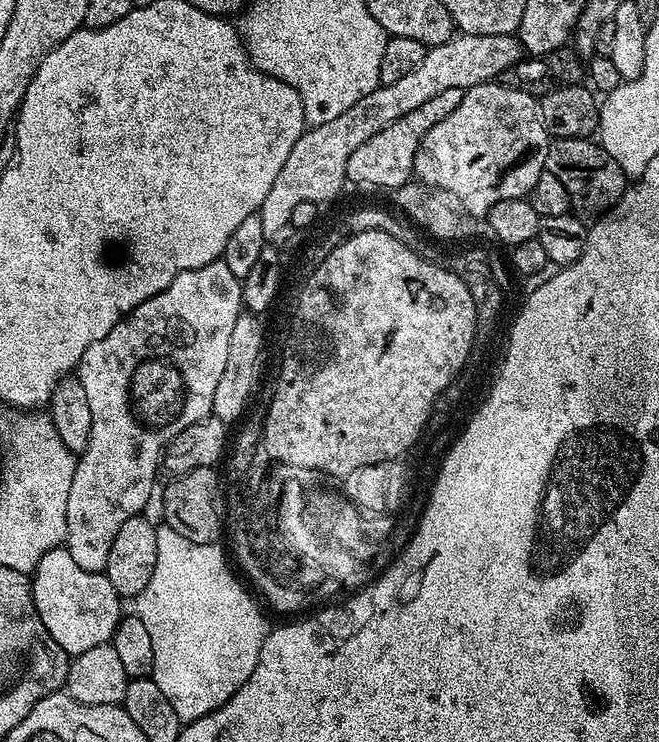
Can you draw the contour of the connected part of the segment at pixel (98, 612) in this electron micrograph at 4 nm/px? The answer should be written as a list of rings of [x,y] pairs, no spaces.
[[[61,546],[42,554],[42,562],[38,562],[35,572],[30,576],[32,582],[32,597],[38,618],[48,631],[48,636],[61,648],[68,657],[74,657],[90,650],[94,646],[102,646],[111,641],[118,622],[122,619],[120,604],[122,597],[110,586],[110,578],[104,572],[82,570],[74,558],[70,558],[67,547]]]

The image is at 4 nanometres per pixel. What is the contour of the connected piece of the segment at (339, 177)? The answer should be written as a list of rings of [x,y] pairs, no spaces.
[[[456,34],[451,40],[442,42],[438,46],[428,48],[425,51],[422,62],[410,70],[410,74],[398,78],[398,82],[381,84],[366,98],[358,98],[346,114],[338,114],[338,118],[333,118],[330,122],[322,122],[322,126],[311,126],[294,142],[294,146],[287,156],[286,162],[282,162],[282,170],[278,170],[278,178],[274,178],[274,186],[270,186],[270,194],[266,194],[266,202],[262,202],[259,216],[262,218],[262,230],[265,237],[272,238],[279,234],[283,228],[287,229],[290,225],[290,214],[298,202],[314,202],[318,206],[323,205],[323,200],[332,200],[343,188],[346,188],[348,175],[346,174],[346,162],[350,162],[350,154],[366,142],[366,138],[374,138],[378,130],[390,126],[390,122],[402,118],[402,114],[410,114],[422,102],[434,98],[434,94],[439,94],[442,90],[454,90],[455,88],[469,89],[479,84],[487,84],[503,77],[507,68],[512,68],[515,64],[521,63],[522,49],[519,39],[515,35],[503,36],[502,34]]]

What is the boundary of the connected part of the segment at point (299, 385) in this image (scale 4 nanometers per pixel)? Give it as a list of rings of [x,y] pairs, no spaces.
[[[366,230],[349,235],[341,244],[339,241],[325,260],[308,275],[305,284],[308,292],[302,292],[304,304],[296,304],[300,307],[300,324],[296,324],[296,332],[286,332],[288,345],[284,348],[284,361],[280,364],[280,377],[276,380],[276,393],[271,393],[268,413],[264,419],[268,449],[271,449],[272,455],[294,464],[325,468],[329,472],[348,472],[357,464],[380,460],[380,457],[400,452],[408,440],[420,440],[420,423],[424,420],[432,396],[440,391],[452,372],[459,368],[471,340],[474,298],[470,298],[470,290],[466,290],[466,282],[462,282],[462,278],[451,267],[443,263],[432,264],[418,257],[413,250],[407,249],[398,239],[382,230]]]

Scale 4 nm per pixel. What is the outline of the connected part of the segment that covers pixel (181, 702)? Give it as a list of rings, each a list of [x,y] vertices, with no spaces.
[[[166,523],[157,527],[156,537],[158,538],[158,562],[154,562],[154,574],[150,574],[150,582],[146,582],[146,590],[142,590],[140,595],[135,597],[134,612],[146,626],[146,630],[150,634],[150,642],[154,646],[154,666],[150,679],[156,683],[158,690],[162,690],[162,694],[166,694],[166,702],[170,702],[170,706],[174,706],[174,714],[178,714],[181,725],[186,725],[218,710],[246,683],[250,674],[254,674],[254,666],[258,666],[258,654],[262,654],[262,642],[266,642],[270,623],[268,624],[267,618],[260,613],[259,606],[252,601],[251,594],[236,581],[235,574],[228,569],[228,560],[224,557],[219,543],[190,542],[190,538],[182,538],[182,534],[178,534],[178,530],[174,530]]]

